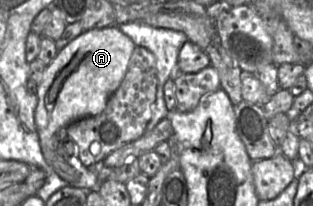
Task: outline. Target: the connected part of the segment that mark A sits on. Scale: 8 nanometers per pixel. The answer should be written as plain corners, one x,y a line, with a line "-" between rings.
115,25
84,31
62,50
45,68
38,84
35,125
46,163
69,185
85,188
81,174
54,148
54,135
62,127
101,114
110,96
121,84
136,45

